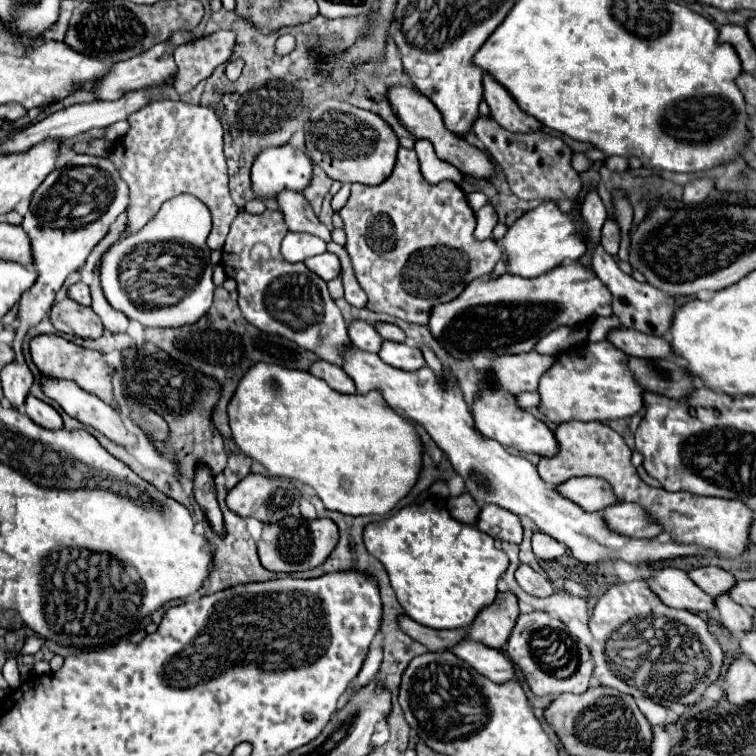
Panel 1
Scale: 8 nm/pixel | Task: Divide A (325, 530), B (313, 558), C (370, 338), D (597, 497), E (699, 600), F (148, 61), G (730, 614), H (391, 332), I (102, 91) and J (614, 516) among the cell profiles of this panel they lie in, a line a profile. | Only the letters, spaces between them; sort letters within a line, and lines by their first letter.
A B
C
D
E
F I
G
H
J

